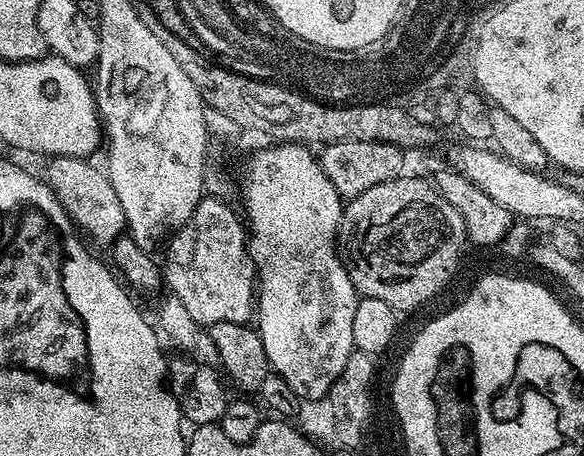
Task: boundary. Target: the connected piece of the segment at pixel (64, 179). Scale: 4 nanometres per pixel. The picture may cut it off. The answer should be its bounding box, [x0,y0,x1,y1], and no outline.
[45,157,127,246]

